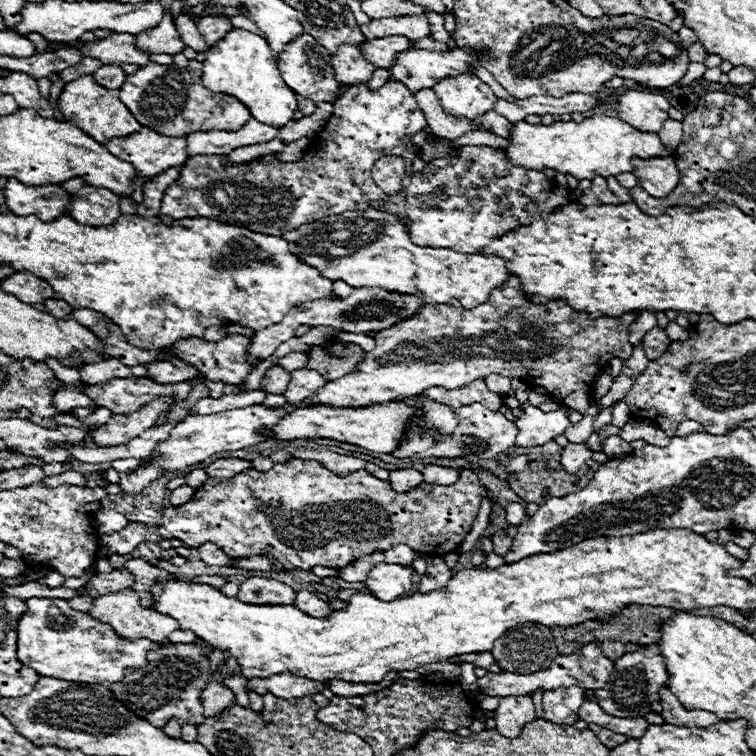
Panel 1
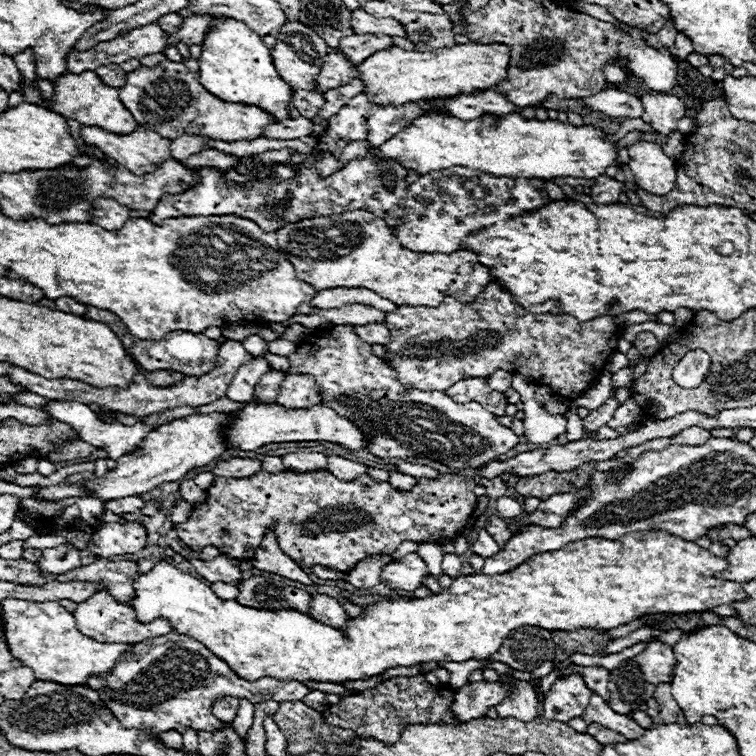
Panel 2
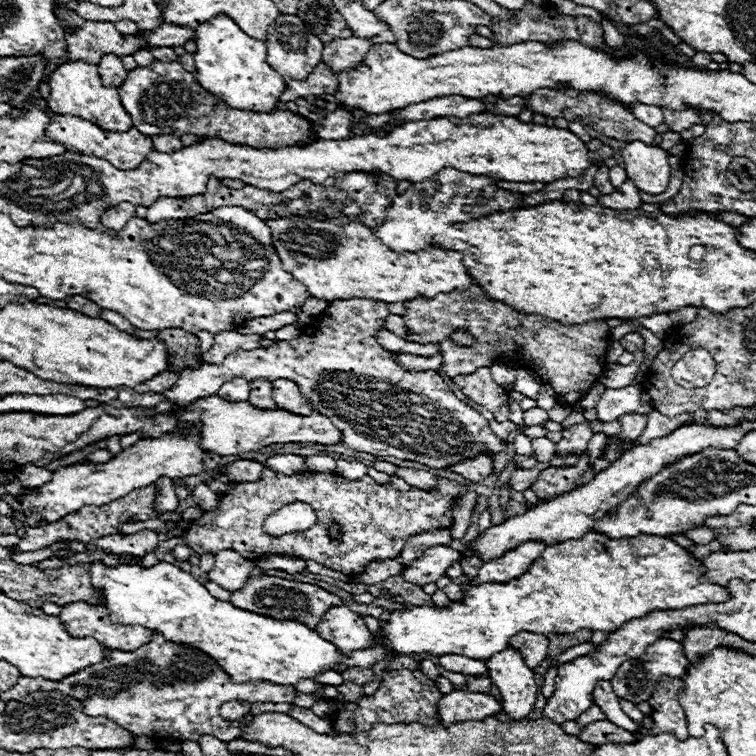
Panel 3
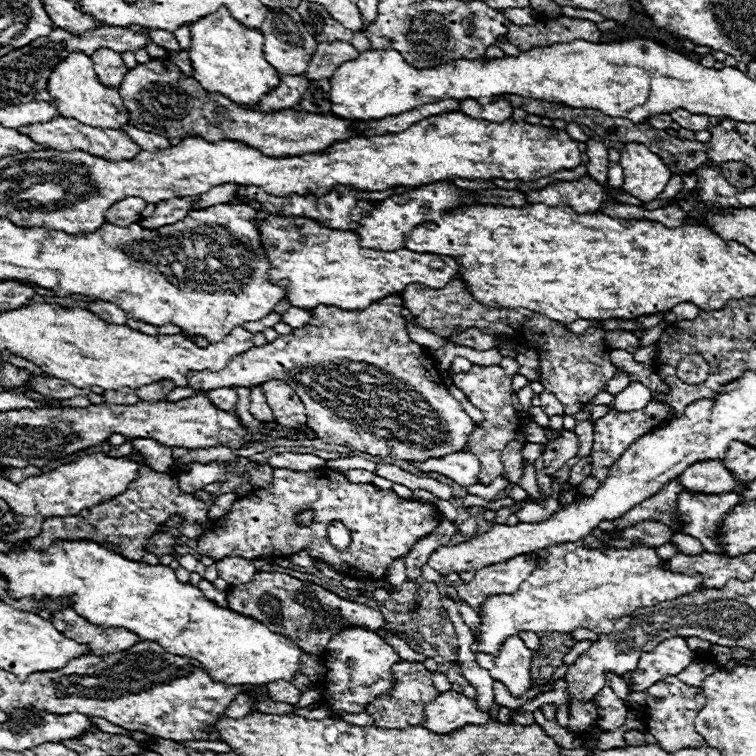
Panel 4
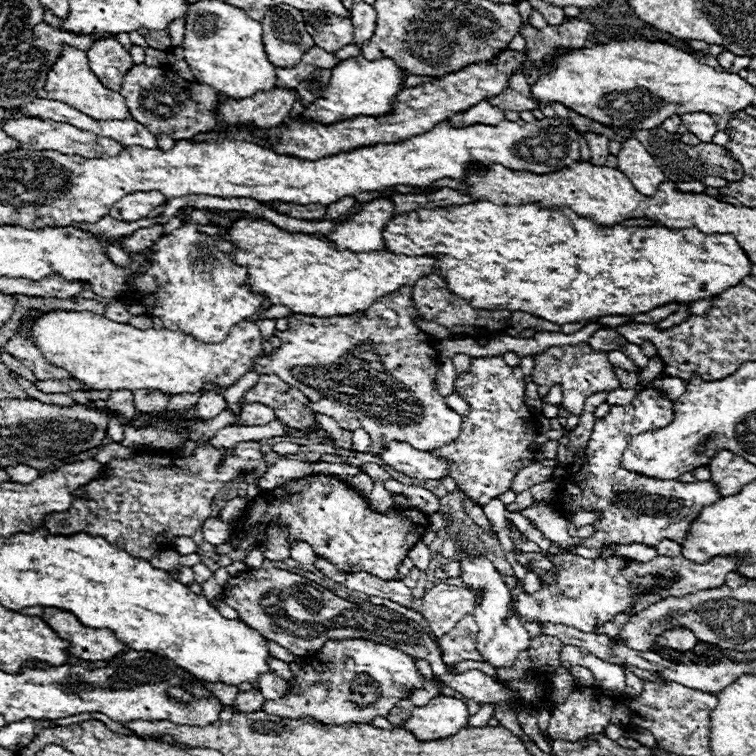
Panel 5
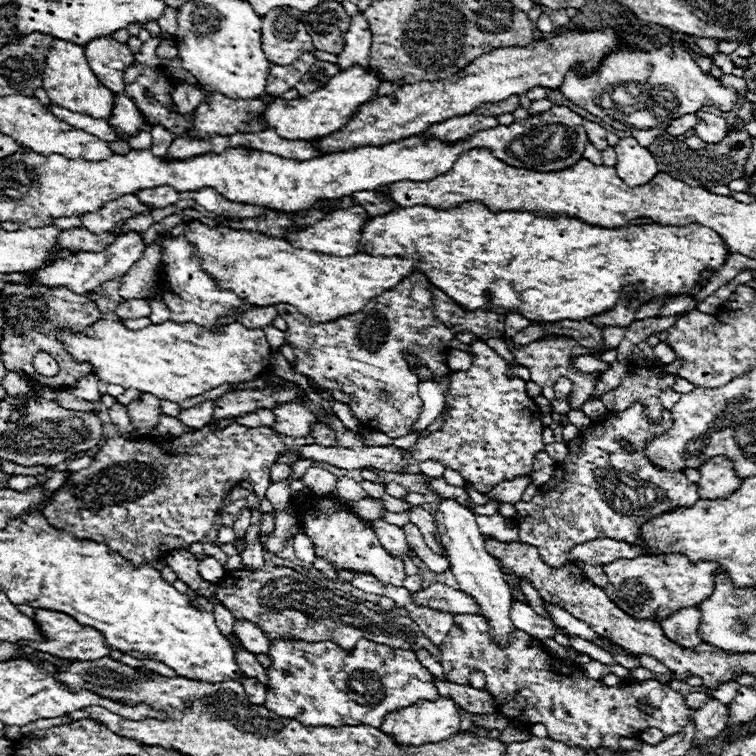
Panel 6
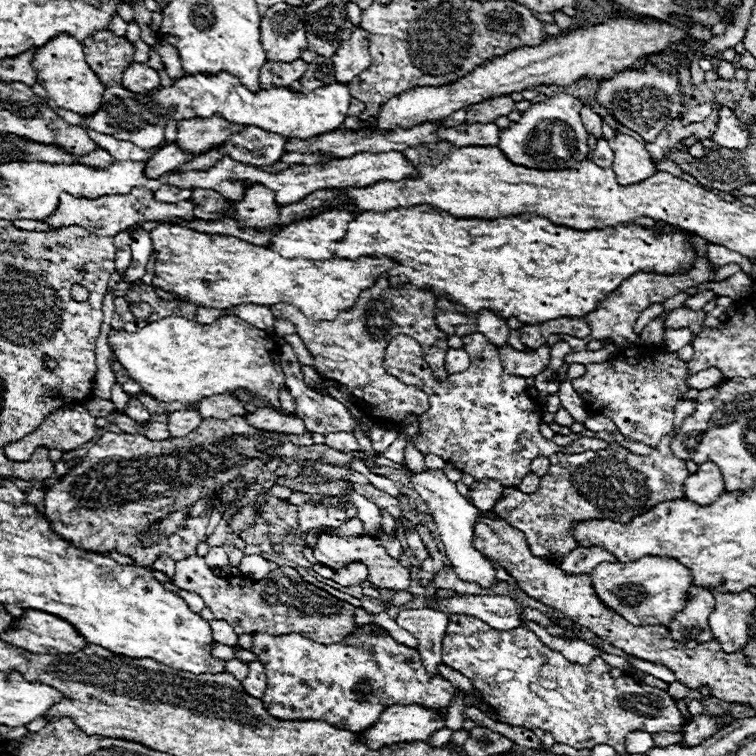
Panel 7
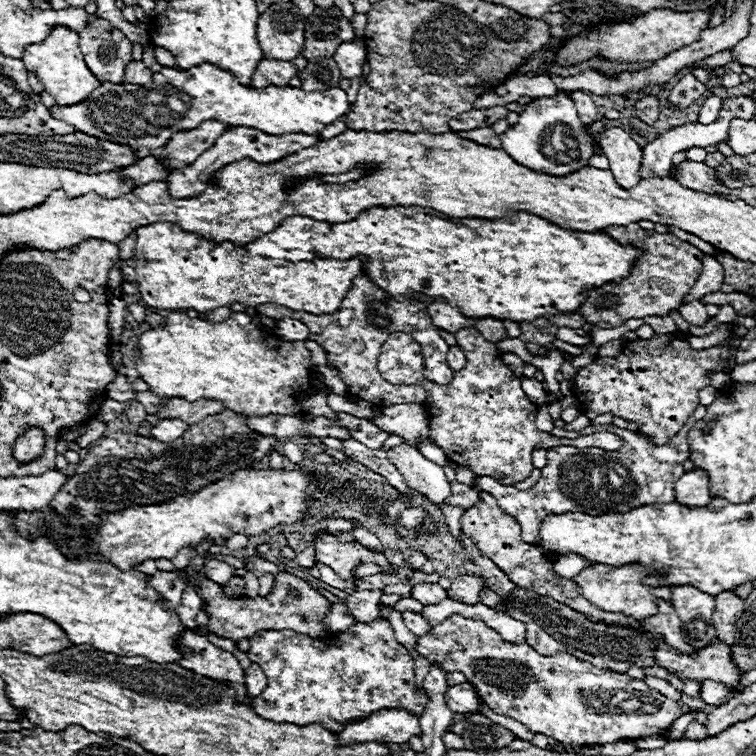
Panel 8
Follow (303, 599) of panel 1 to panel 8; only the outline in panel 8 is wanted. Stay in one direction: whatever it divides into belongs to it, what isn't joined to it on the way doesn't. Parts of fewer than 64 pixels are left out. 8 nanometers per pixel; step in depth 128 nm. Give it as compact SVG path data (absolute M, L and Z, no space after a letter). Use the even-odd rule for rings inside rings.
M374 620L370 624L352 624L340 634L326 638L310 638L294 630L262 630L250 638L248 658L260 664L268 676L266 690L254 698L254 710L264 720L292 724L322 724L326 730L338 732L348 720L360 720L382 708L406 710L414 716L424 712L426 692L418 692L414 684L414 660L402 644L396 642L390 622ZM464 682L458 686L450 686L448 694L446 694L448 706L452 712L460 712L460 714L468 714L468 712L476 712L480 708L480 698L474 692L472 684Z

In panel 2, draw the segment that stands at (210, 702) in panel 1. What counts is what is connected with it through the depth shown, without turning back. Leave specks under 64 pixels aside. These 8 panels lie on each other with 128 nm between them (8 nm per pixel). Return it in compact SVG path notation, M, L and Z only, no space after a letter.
M226 696L224 700L218 700L218 702L214 704L214 716L218 716L218 720L222 720L222 722L232 722L232 720L236 718L238 704L240 704L238 698Z

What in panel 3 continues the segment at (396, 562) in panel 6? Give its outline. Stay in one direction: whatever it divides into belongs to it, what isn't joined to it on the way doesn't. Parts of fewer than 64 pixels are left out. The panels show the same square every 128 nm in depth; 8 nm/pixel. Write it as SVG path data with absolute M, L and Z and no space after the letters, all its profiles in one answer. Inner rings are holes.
M266 468L256 482L240 482L230 488L222 496L218 510L204 512L200 520L190 522L190 530L186 532L184 540L186 546L190 546L198 556L216 556L222 550L234 550L248 560L260 560L266 554L286 554L302 560L316 560L326 568L354 576L364 572L370 562L400 556L410 536L452 526L450 500L460 492L468 492L468 488L446 478L438 478L438 482L438 490L412 488L410 492L402 494L390 484L376 484L370 476L360 480L346 480L334 472L302 472L286 476ZM290 502L308 502L318 516L316 526L304 532L290 532L282 536L266 534L262 528L264 520ZM330 522L338 522L344 528L342 542L330 540L326 530Z

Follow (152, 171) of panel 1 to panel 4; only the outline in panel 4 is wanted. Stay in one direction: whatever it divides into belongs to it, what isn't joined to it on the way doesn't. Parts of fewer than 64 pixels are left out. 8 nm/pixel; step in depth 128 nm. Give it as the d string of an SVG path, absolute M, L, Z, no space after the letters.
M58 116L50 122L38 122L38 124L28 124L18 128L22 134L30 136L36 144L42 144L44 148L52 148L52 150L82 150L82 152L90 152L92 156L104 156L106 160L130 160L138 154L140 146L134 144L128 136L124 136L118 130L102 130L102 128L94 128L94 126L86 126L74 118L64 118Z

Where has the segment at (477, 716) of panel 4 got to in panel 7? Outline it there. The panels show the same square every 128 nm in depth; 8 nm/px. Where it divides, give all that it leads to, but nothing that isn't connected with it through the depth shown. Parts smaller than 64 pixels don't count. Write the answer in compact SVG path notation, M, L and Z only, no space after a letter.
M418 704L410 706L388 706L376 724L360 732L360 740L370 744L370 748L380 748L384 744L400 742L426 742L430 734L444 726L442 714L438 710L422 708Z

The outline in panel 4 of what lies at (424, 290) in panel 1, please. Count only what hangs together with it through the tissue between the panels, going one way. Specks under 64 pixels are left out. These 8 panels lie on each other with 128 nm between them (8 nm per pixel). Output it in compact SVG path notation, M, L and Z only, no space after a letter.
M258 210L258 234L262 236L262 248L270 260L270 280L286 288L286 300L294 308L312 310L316 306L338 306L342 310L362 310L380 298L400 294L408 284L424 284L430 288L444 288L448 280L456 278L458 264L450 256L442 254L418 254L406 248L384 252L358 246L358 236L352 230L332 230L306 218L282 218Z

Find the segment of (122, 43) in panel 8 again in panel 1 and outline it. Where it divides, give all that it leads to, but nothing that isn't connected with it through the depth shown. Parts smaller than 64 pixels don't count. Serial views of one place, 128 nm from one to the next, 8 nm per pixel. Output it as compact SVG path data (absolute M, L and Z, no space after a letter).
M104 64L92 76L94 76L94 80L98 80L100 86L110 88L110 90L120 88L124 84L124 80L126 80L126 72L120 66L112 66L112 64L108 64L108 66Z

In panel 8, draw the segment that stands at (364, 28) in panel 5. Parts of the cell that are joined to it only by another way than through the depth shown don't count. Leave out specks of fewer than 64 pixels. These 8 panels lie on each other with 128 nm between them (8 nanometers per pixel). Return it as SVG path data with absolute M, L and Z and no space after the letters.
M362 40L342 42L332 58L338 64L342 78L356 78L362 74L362 64L366 60L366 46Z

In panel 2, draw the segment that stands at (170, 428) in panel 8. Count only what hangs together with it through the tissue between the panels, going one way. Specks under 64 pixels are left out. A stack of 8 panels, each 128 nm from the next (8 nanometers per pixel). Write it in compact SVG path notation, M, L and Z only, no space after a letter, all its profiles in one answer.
M260 356L254 358L252 362L244 364L236 372L230 388L226 390L226 398L234 400L234 402L250 402L252 394L254 394L254 386L258 384L260 376L266 372L268 372L268 362Z

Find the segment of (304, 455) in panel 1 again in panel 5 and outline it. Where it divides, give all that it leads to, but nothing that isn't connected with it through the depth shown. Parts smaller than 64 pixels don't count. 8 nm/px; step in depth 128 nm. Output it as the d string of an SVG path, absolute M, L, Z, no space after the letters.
M360 472L358 476L354 476L354 478L350 480L350 484L352 484L354 488L358 488L358 492L362 492L362 494L368 494L368 492L372 490L372 484L374 484L374 480L372 480L368 474Z

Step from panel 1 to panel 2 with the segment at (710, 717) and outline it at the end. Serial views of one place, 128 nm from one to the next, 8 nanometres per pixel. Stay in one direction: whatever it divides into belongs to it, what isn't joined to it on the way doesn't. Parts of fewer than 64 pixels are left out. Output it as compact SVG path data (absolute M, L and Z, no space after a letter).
M656 688L654 700L660 706L658 716L654 718L654 726L662 726L662 724L686 724L682 710L678 708L676 700L670 694L670 688Z

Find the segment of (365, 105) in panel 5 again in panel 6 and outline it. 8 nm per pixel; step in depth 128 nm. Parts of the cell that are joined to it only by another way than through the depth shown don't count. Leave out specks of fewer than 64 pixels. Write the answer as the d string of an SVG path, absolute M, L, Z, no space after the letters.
M348 68L338 72L334 78L328 80L326 88L312 92L310 96L300 96L296 100L284 100L276 96L270 104L266 104L266 112L262 112L262 124L274 128L280 136L294 138L294 140L318 140L342 128L350 116L376 92L380 80L374 72L364 68Z

